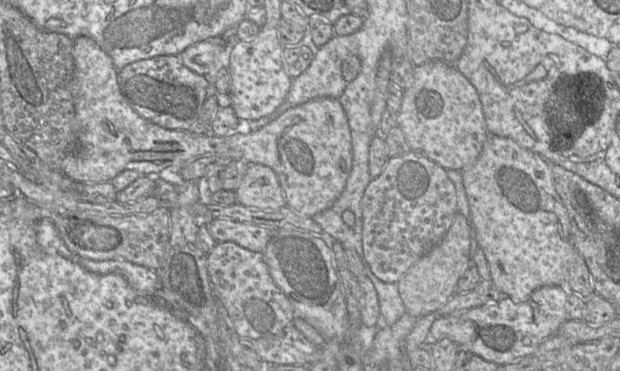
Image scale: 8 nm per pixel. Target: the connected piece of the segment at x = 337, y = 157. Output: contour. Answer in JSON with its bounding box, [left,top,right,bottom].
[59,36,352,217]

